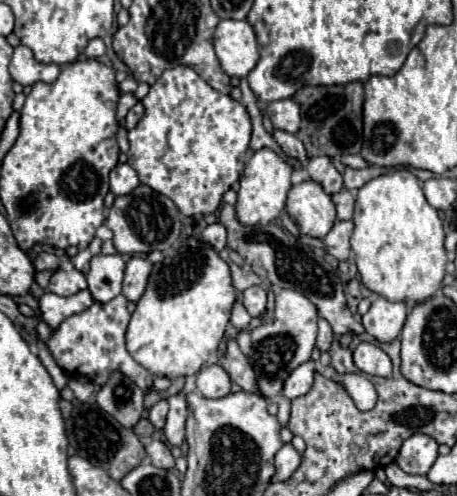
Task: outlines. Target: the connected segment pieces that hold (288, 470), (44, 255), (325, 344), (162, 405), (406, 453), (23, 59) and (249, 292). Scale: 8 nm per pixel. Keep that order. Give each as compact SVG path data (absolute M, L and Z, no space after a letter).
M283 444L283 448L275 454L275 476L273 480L287 480L301 464L301 454L291 446L291 444Z
M41 252L41 256L37 256L37 260L35 260L37 272L43 272L43 270L55 272L59 268L59 264L61 264L61 260L55 252Z
M321 318L321 320L319 320L319 336L317 336L317 348L319 348L321 352L325 352L325 350L329 350L331 342L333 342L333 330L331 330L329 322L327 322L325 318Z
M161 400L161 402L157 402L151 410L149 410L149 420L151 420L151 424L155 426L155 430L163 430L163 426L165 426L165 416L167 416L167 410L169 410L169 404L167 404L167 400Z
M413 434L403 442L395 462L407 474L425 476L437 458L437 448L439 448L439 444L431 436Z
M19 44L15 48L15 54L9 64L9 74L15 82L23 86L33 86L35 82L53 82L59 76L59 66L57 64L39 64L33 58L33 52Z
M251 286L243 292L243 306L251 316L261 314L265 310L265 304L267 304L267 294L261 286Z

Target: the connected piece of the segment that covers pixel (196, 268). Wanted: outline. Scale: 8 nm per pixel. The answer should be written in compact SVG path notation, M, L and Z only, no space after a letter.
M197 238L183 240L167 252L161 264L153 266L147 290L127 326L125 344L129 354L153 376L197 374L225 336L235 296L229 266L219 254Z

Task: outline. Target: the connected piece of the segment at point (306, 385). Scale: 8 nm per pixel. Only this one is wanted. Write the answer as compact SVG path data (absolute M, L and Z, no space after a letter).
M311 360L297 366L285 380L283 396L297 398L297 396L303 396L305 392L309 392L309 388L313 386L313 374L315 374L315 364Z

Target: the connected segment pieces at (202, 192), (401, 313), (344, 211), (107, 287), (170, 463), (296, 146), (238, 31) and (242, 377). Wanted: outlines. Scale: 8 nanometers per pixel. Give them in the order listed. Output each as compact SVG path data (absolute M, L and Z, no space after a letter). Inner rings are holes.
M175 66L175 68L171 68L171 70L165 70L165 72L161 74L161 78L149 88L149 94L147 94L141 102L143 102L143 106L145 106L145 114L143 114L143 118L139 120L139 124L137 124L133 130L129 130L129 146L131 146L129 152L127 152L127 162L129 162L129 166L137 172L139 180L141 180L143 184L147 184L147 186L151 186L155 192L165 194L167 198L171 198L171 200L175 202L175 206L177 206L183 214L187 214L187 216L205 216L205 214L215 212L215 208L219 206L223 194L231 188L233 182L239 180L239 176L241 176L241 172L243 172L243 166L245 166L245 156L247 156L249 138L251 138L251 120L249 120L249 114L247 114L247 110L243 108L243 104L241 104L241 102L235 102L235 100L233 100L231 96L227 96L227 94L221 94L221 92L213 90L213 88L211 88L195 70L191 70L189 66Z
M375 298L369 312L361 318L367 334L377 342L393 342L399 338L401 328L407 318L407 306L403 302L389 302L385 298Z
M341 190L331 196L335 208L337 208L337 218L339 220L351 220L353 218L353 208L355 208L355 198L351 192Z
M97 254L87 272L89 292L95 302L109 302L121 294L125 262L119 254Z
M151 438L151 440L145 444L145 452L147 452L151 464L157 466L157 468L171 470L171 468L175 466L175 458L171 456L169 448L165 446L165 442L161 442L159 438Z
M275 130L273 136L275 136L277 144L283 148L283 152L285 152L289 158L299 160L303 168L307 166L309 158L307 158L307 154L305 154L305 148L303 148L301 140L299 140L295 134L289 134L289 132L283 132L283 130Z
M221 20L213 44L217 44L217 58L227 76L245 78L259 60L259 44L247 20Z
M235 338L227 340L227 350L217 360L227 370L227 374L231 376L231 382L235 382L237 386L241 386L245 392L259 394L257 392L257 376L253 376L253 368L249 364L247 356L239 350Z

